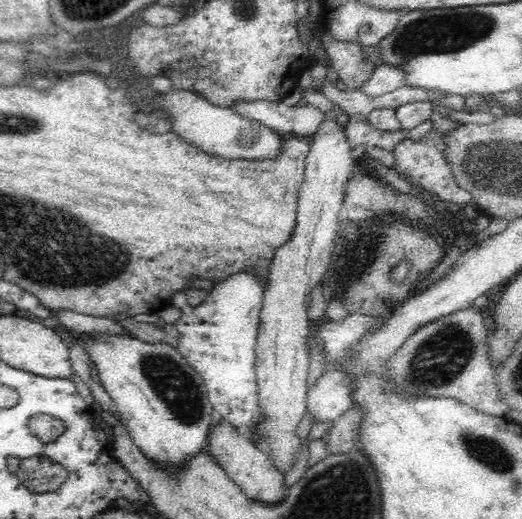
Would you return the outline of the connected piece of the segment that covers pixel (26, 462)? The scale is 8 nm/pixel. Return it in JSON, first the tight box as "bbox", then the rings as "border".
{"bbox":[16,455,68,493],"border":[[[33,455],[21,459],[16,477],[28,490],[36,493],[56,491],[68,477],[68,470],[48,456]]]}

